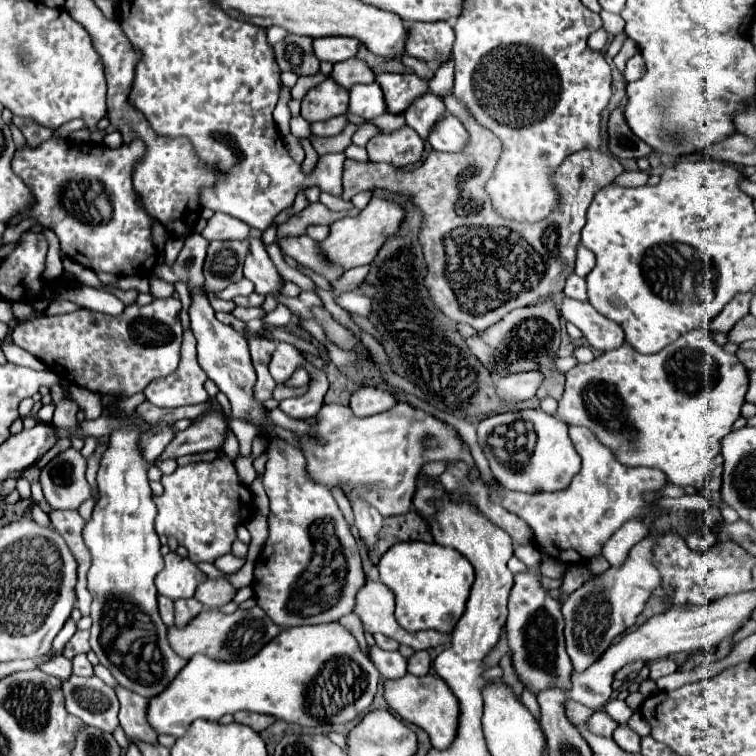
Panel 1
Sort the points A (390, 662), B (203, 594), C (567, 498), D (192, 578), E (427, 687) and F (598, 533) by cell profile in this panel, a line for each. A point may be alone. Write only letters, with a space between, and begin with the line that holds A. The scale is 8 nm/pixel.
A
B
C F
D
E

